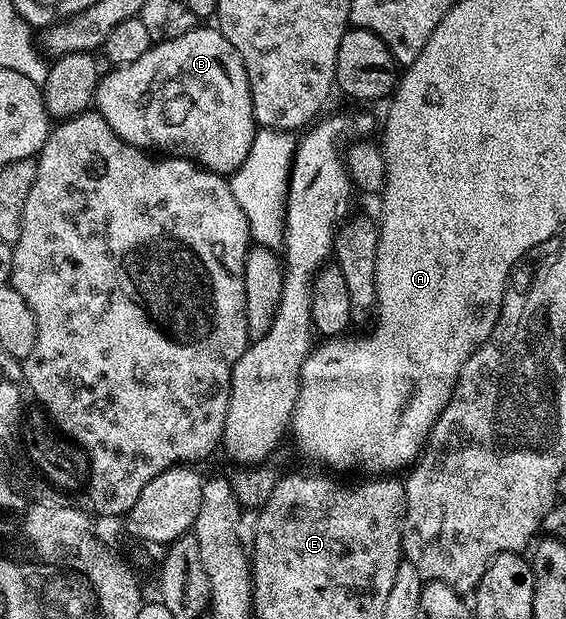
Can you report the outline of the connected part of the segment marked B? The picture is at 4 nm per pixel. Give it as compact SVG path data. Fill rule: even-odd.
M207 24L196 26L199 26L196 30L187 30L184 34L177 35L176 38L171 36L166 40L156 41L147 49L145 56L141 56L138 60L133 60L133 64L108 69L108 74L106 71L100 77L99 88L95 91L95 102L97 103L98 113L102 114L109 124L109 128L113 128L113 132L117 132L117 136L121 136L121 140L125 140L130 146L138 146L144 152L158 152L163 156L186 158L205 170L214 170L216 174L231 176L249 156L250 146L254 142L257 131L257 123L253 116L251 93L249 92L249 80L247 79L241 56L233 48L233 44L229 44L229 40L225 40L223 33L217 28L211 27L210 30L207 27L210 25Z

